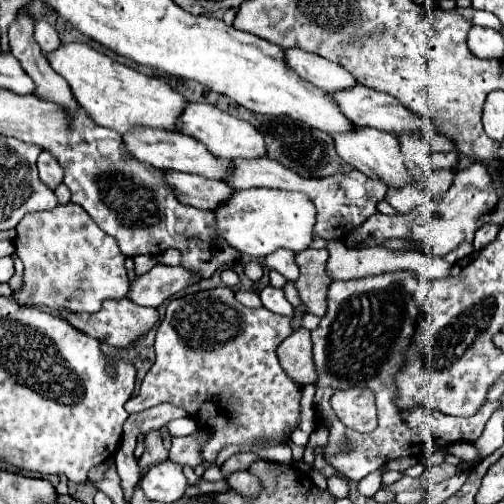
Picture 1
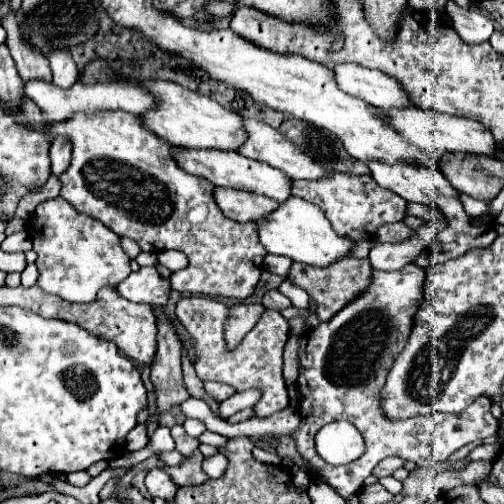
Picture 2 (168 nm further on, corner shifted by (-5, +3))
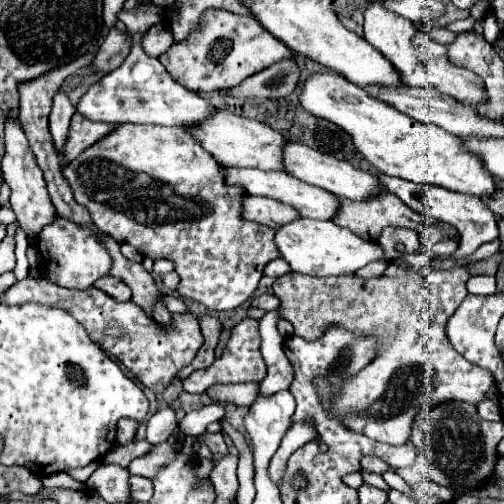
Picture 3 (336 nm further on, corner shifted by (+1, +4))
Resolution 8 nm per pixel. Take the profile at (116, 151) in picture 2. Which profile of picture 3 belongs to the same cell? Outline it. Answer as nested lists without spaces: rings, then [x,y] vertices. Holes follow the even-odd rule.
[[[122,123],[122,125],[114,125],[114,129],[108,133],[108,137],[102,137],[102,141],[96,141],[94,145],[90,145],[90,149],[84,149],[74,161],[70,161],[68,165],[62,167],[62,177],[66,179],[66,183],[70,185],[72,193],[74,193],[74,199],[78,205],[86,207],[90,211],[90,217],[94,221],[94,225],[100,229],[100,231],[106,231],[110,233],[118,243],[130,243],[132,247],[136,247],[142,255],[146,257],[152,257],[152,259],[160,259],[160,257],[166,257],[166,259],[172,259],[176,263],[176,273],[182,277],[180,279],[180,285],[178,285],[178,293],[182,297],[188,297],[188,299],[194,299],[202,305],[206,305],[208,309],[216,309],[216,311],[226,311],[226,309],[234,309],[242,303],[246,303],[256,287],[258,287],[258,281],[262,277],[262,269],[266,267],[268,261],[276,259],[280,253],[278,253],[278,247],[274,245],[274,231],[266,225],[258,225],[258,223],[250,223],[250,221],[244,221],[240,217],[240,199],[244,195],[244,191],[240,187],[230,187],[224,183],[224,171],[220,169],[218,161],[208,153],[204,151],[196,139],[192,139],[184,129],[180,127],[160,127],[160,125],[134,125],[134,123]]]

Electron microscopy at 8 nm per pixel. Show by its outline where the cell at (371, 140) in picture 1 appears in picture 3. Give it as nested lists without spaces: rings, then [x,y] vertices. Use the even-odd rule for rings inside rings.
[[[378,175],[378,179],[382,181],[384,189],[388,189],[390,193],[394,193],[396,197],[400,197],[410,209],[426,213],[434,219],[440,219],[448,225],[454,225],[460,229],[460,240],[458,249],[450,255],[450,259],[460,259],[460,257],[468,257],[472,255],[482,243],[494,241],[498,237],[498,225],[494,221],[494,213],[482,203],[478,201],[478,197],[470,197],[466,193],[454,193],[450,189],[442,189],[438,185],[414,185],[412,181],[402,181],[398,177],[386,177],[386,175]]]

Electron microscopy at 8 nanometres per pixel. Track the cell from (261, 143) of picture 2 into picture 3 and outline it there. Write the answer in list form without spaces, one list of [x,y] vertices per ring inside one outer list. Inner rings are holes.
[[[286,139],[284,151],[282,151],[282,161],[286,165],[286,173],[302,179],[304,183],[316,185],[320,189],[326,189],[334,195],[340,195],[340,197],[346,197],[352,201],[364,201],[368,197],[376,195],[378,191],[382,191],[378,177],[374,177],[362,169],[352,167],[348,161],[338,161],[336,157],[330,157],[328,153],[320,153],[320,151],[310,149],[308,145],[292,141],[292,139]]]

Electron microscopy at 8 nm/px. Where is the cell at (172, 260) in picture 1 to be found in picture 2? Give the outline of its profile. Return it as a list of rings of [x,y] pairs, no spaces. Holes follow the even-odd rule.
[[[176,250],[158,252],[158,262],[162,266],[166,266],[170,272],[176,272],[176,270],[182,270],[182,268],[188,266],[188,258],[182,252],[176,252]]]

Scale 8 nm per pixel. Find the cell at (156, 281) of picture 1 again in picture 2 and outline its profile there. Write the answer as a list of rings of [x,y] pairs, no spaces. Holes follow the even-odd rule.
[[[140,268],[138,272],[132,272],[126,280],[122,280],[116,290],[130,302],[166,306],[172,288],[170,282],[164,280],[156,268]]]

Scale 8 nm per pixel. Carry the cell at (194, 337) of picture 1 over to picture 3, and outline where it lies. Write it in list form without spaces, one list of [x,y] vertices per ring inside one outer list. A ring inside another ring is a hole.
[[[246,317],[234,327],[228,345],[224,347],[224,353],[218,361],[214,361],[208,369],[194,371],[184,379],[184,389],[188,393],[204,393],[206,387],[212,383],[258,383],[262,377],[266,377],[266,363],[260,353],[260,333],[258,330],[259,321]]]

